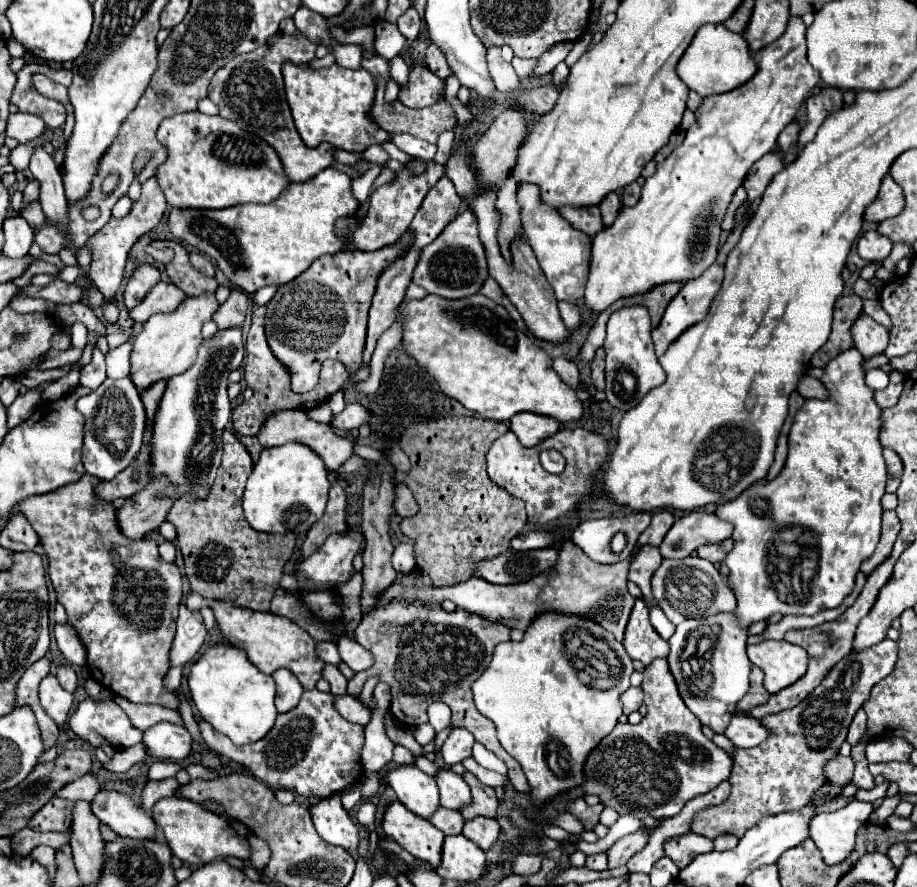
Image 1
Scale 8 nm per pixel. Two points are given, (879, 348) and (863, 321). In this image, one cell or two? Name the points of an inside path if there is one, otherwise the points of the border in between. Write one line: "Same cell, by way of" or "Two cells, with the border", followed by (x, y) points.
Same cell, by way of (865, 345)

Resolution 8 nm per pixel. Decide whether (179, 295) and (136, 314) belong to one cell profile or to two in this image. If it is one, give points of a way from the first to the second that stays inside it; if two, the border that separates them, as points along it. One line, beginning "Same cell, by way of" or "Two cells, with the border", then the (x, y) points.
Same cell, by way of (157, 304)

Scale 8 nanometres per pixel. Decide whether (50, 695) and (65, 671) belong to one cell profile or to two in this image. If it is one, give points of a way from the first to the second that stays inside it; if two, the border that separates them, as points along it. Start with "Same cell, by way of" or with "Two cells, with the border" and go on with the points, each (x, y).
Two cells, with the border (54, 672), (54, 675), (57, 677), (57, 680), (59, 681), (59, 684), (65, 690), (68, 690), (69, 692), (73, 693)

